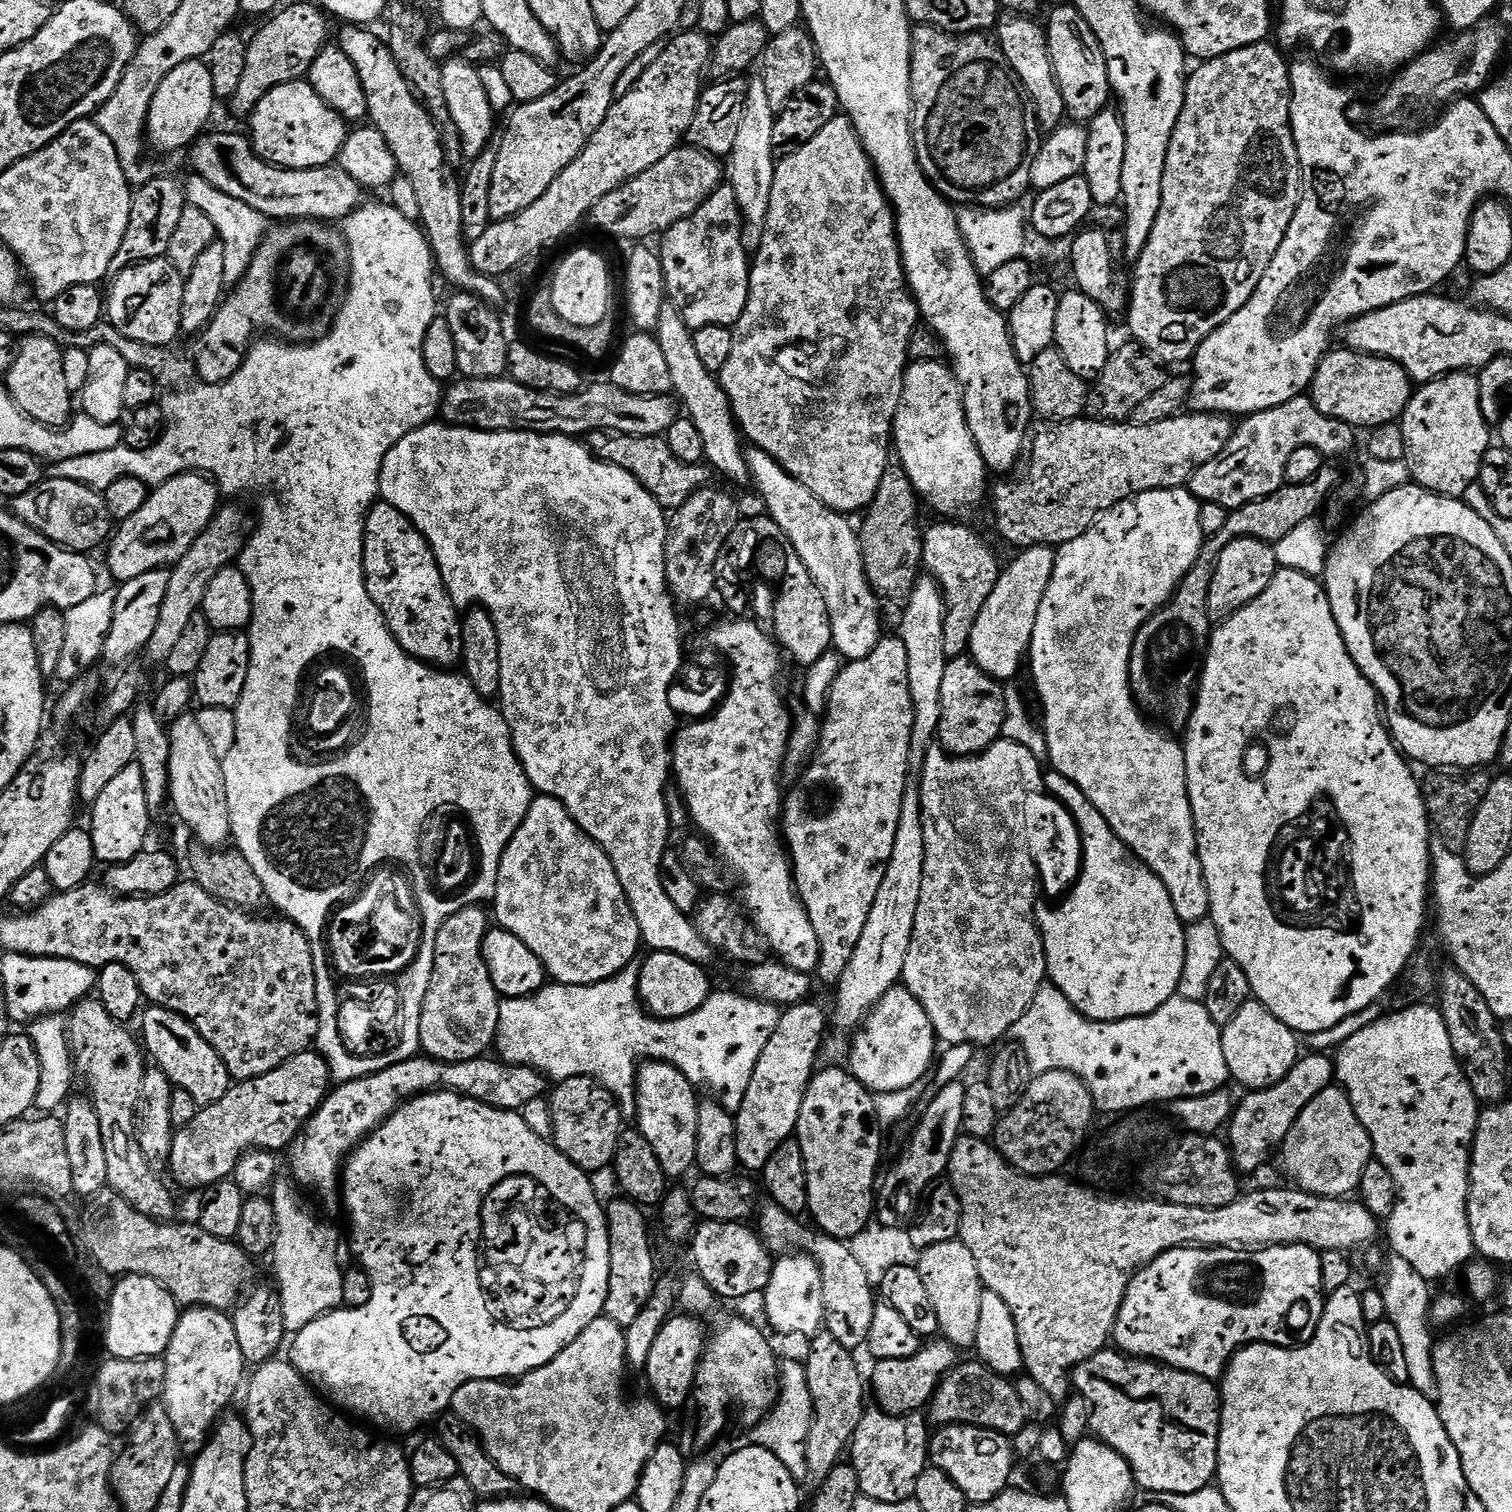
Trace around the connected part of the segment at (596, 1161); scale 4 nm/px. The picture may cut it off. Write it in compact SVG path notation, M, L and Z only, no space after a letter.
M575 1076L569 1080L561 1080L555 1085L552 1096L550 1092L550 1103L554 1114L554 1130L551 1139L556 1149L568 1160L572 1160L579 1168L593 1170L592 1168L604 1168L613 1163L616 1158L616 1151L620 1148L622 1133L625 1131L622 1105L617 1100L611 1089L595 1080L592 1076Z

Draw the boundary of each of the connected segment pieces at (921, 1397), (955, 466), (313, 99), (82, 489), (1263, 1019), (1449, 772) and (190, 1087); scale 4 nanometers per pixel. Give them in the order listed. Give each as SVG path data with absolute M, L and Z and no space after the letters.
M944 1338L925 1343L918 1354L897 1360L876 1360L876 1369L870 1376L870 1388L876 1391L876 1400L881 1409L893 1414L912 1414L929 1403L940 1380L958 1363L957 1345Z
M932 359L909 363L904 373L904 389L894 425L894 448L913 486L927 503L929 500L942 512L968 512L983 500L985 503L990 492L990 469L968 425L964 393L955 371L947 363L939 364Z
M295 80L278 86L258 102L250 117L250 139L256 153L278 168L327 168L339 157L349 125L315 92L311 84Z
M45 478L29 492L19 493L14 503L16 515L55 544L73 552L91 553L91 548L103 545L114 532L114 517L103 495L84 482Z
M1255 998L1246 1001L1242 1010L1238 1010L1238 1014L1234 1014L1234 1018L1230 1018L1230 1022L1222 1028L1222 1050L1226 1054L1229 1077L1233 1081L1237 1080L1238 1083L1245 1084L1245 1089L1248 1090L1274 1086L1282 1078L1286 1078L1286 1074L1290 1074L1290 1070L1301 1055L1302 1049L1296 1040L1299 1040L1297 1033L1284 1025L1265 1004Z
M1442 766L1441 768L1433 768L1427 774L1428 777L1423 777L1422 787L1424 789L1424 805L1428 811L1428 818L1431 827L1434 829L1435 835L1438 837L1439 843L1443 844L1444 847L1450 849L1452 852L1463 853L1464 847L1466 846L1466 838L1470 838L1470 822L1474 822L1474 814L1478 814L1478 806L1482 806L1482 798L1486 798L1486 790L1488 789L1488 782L1490 779L1489 773L1483 767L1478 768L1463 768L1462 766Z
M149 1007L144 1016L144 1036L142 1044L147 1055L154 1059L155 1067L160 1068L172 1079L176 1088L190 1093L200 1106L211 1106L223 1098L234 1081L228 1073L228 1067L222 1062L220 1055L214 1051L211 1043L202 1038L200 1031L187 1016L172 1012L169 1008Z

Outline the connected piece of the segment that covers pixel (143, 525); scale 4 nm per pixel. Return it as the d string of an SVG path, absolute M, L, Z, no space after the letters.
M185 472L153 487L142 510L123 520L115 529L107 545L109 574L116 582L123 582L150 574L150 570L177 564L216 519L222 504L219 491L221 489L207 475L195 472Z

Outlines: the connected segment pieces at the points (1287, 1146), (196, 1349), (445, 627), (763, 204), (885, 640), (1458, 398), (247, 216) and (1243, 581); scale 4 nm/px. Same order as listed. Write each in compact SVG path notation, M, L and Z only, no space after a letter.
M1339 1086L1322 1090L1298 1114L1288 1137L1284 1139L1282 1153L1293 1176L1295 1187L1301 1192L1313 1192L1321 1198L1344 1198L1360 1187L1362 1170L1374 1158L1372 1139L1362 1126L1348 1093Z
M192 1306L181 1311L166 1361L168 1376L163 1399L168 1414L175 1422L183 1451L198 1454L213 1435L218 1421L225 1415L224 1407L235 1398L239 1388L241 1391L246 1380L246 1361L242 1346L238 1344L233 1317L218 1308Z
M377 502L368 512L364 527L364 573L384 621L410 655L433 666L456 666L463 661L462 616L444 584L436 555L425 536L393 504Z
M749 79L746 110L742 110L742 123L738 126L734 150L730 157L733 168L733 172L730 172L730 183L738 198L740 212L744 216L744 245L750 250L760 247L766 214L770 210L770 190L774 186L778 163L778 156L774 151L774 122L777 115L770 106L764 79Z
M885 635L878 642L878 646L874 646L874 650L870 654L866 654L861 660L849 660L841 667L840 674L834 686L832 687L832 695L830 697L830 707L827 709L826 715L823 717L824 729L820 732L820 745L816 748L816 757L812 760L812 765L804 772L804 777L800 780L800 785L793 790L792 793L787 793L786 799L782 804L782 836L786 841L786 847L790 853L790 859L794 869L794 879L796 887L800 894L800 899L804 901L805 908L808 909L808 920L811 921L816 931L816 940L820 944L820 967L818 969L818 976L821 976L826 983L832 984L831 986L839 985L842 974L846 970L846 966L850 962L850 958L854 954L854 950L858 946L858 938L862 938L862 930L866 930L866 918L870 918L870 910L874 906L874 898L878 898L878 890L882 886L882 878L886 878L886 870L888 869L888 863L890 862L890 854L894 854L894 834L898 834L898 818L902 818L902 798L906 794L906 786L910 779L910 773L908 773L908 759L912 756L912 747L914 747L914 741L912 739L912 731L914 730L914 702L912 701L912 695L910 694L910 674L908 673L908 654L907 648L904 645L903 639L899 635L888 636Z
M1471 371L1450 372L1437 380L1421 383L1412 393L1412 400L1406 406L1402 417L1404 437L1408 443L1411 463L1411 479L1420 487L1436 493L1437 496L1463 497L1471 484L1480 479L1482 458L1493 443L1490 426L1482 414L1482 402L1478 394L1479 379Z
M195 174L189 176L189 180L186 180L184 184L187 203L193 208L202 210L202 214L206 214L206 218L210 218L210 222L214 222L218 240L225 247L225 282L228 286L235 286L250 270L252 259L260 251L260 245L269 235L269 217L263 216L254 206L248 206L246 202L242 202L230 194L222 194L222 190L210 186L210 182L206 182L206 178Z
M1243 536L1230 542L1230 546L1222 550L1222 558L1218 558L1214 578L1210 578L1208 613L1212 615L1213 621L1226 621L1235 612L1254 602L1254 598L1258 598L1266 586L1270 586L1277 571L1276 549L1269 541L1259 540L1256 536Z

